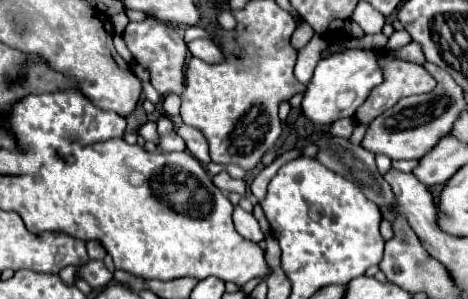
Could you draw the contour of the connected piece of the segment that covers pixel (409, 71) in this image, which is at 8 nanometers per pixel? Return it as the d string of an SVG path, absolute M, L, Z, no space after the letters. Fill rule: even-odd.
M384 58L380 60L382 70L384 70L384 82L380 88L374 88L366 102L356 110L358 122L370 124L376 116L392 108L400 98L412 96L412 94L424 94L430 92L436 82L432 74L428 74L426 68L402 60L390 60Z

